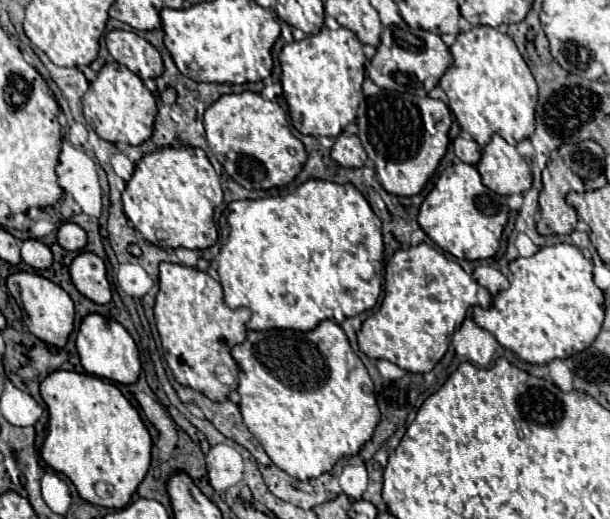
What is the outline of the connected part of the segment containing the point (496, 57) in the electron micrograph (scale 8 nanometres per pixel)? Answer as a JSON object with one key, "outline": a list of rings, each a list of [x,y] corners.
{"outline":[[[479,25],[467,33],[459,33],[457,41],[449,47],[449,51],[453,55],[453,65],[441,75],[439,85],[447,93],[449,109],[453,111],[461,129],[467,131],[473,137],[473,141],[477,141],[481,147],[489,143],[493,133],[503,135],[503,139],[507,139],[507,143],[511,143],[511,145],[517,145],[519,141],[531,137],[535,131],[537,83],[535,83],[527,63],[519,55],[515,41],[509,35],[503,35],[493,27]]]}

